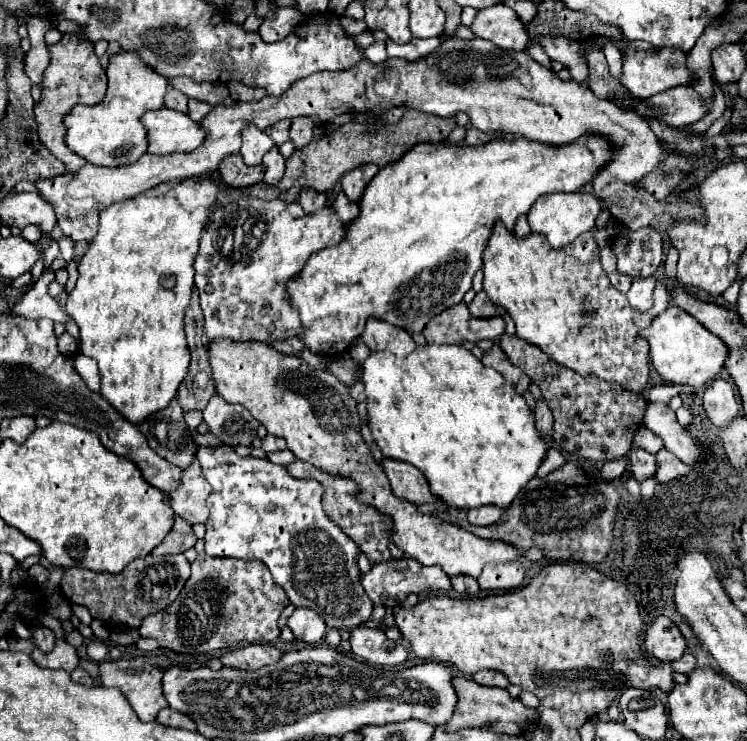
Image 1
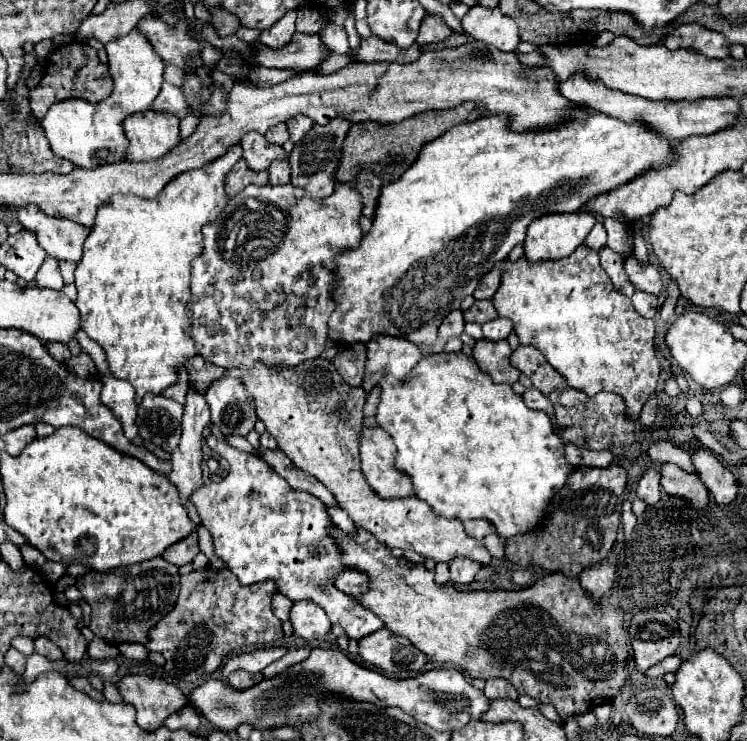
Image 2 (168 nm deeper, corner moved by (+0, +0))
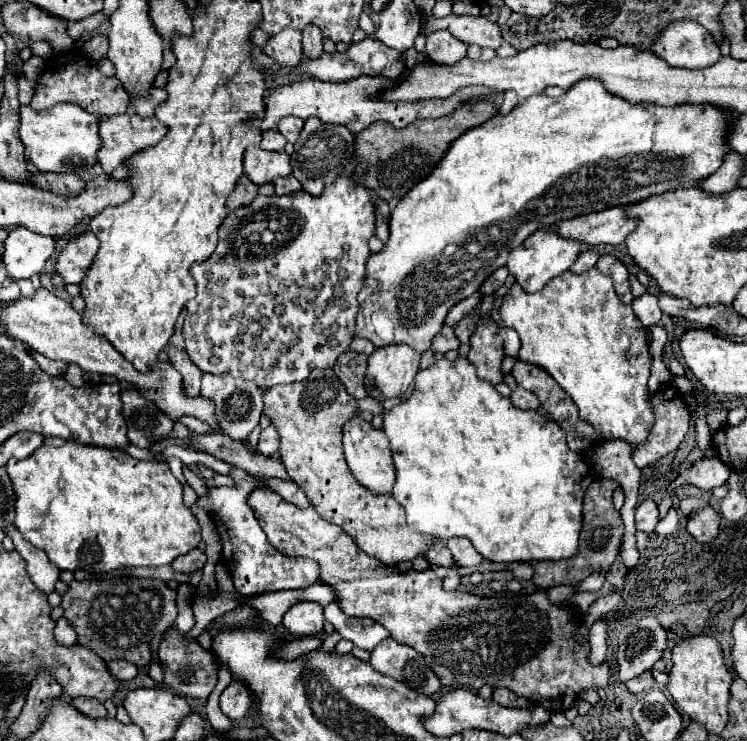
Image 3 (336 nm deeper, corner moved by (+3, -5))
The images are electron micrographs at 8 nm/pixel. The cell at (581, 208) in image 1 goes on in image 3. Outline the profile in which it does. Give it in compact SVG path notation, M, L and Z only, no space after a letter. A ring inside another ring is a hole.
M535 231L533 235L529 235L529 239L525 239L509 253L507 269L509 275L513 275L515 281L523 287L523 291L535 293L541 291L553 277L565 273L577 259L579 249L581 247L577 247L577 243L569 243L569 239L557 239L557 235L553 235L551 231Z

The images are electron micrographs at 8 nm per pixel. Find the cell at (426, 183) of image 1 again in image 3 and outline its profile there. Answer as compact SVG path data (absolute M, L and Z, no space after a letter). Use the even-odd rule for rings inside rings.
M581 79L571 89L567 89L561 97L547 97L545 93L533 95L533 97L521 101L509 115L497 115L497 117L489 119L485 125L479 125L473 131L467 131L465 135L461 135L461 139L457 139L457 143L453 143L449 147L449 151L441 159L441 167L433 169L433 175L429 175L429 179L423 179L421 183L417 183L417 187L413 187L413 191L409 191L401 199L401 203L393 209L391 223L389 223L389 231L391 231L389 243L385 245L385 249L381 253L371 255L367 259L369 279L367 279L365 291L361 291L361 295L359 295L361 311L357 317L357 335L373 341L375 347L405 343L419 353L427 351L431 347L433 337L441 331L447 311L461 299L479 291L481 283L493 271L497 271L499 267L503 267L507 263L507 253L513 247L519 247L537 229L547 229L553 223L559 223L559 221L565 221L571 217L579 217L579 215L587 215L587 213L595 213L595 211L605 211L609 207L633 205L651 195L659 195L669 189L683 187L683 185L695 185L701 179L713 175L721 167L725 155L731 151L727 147L727 135L731 131L729 115L731 115L731 111L715 107L715 105L707 105L707 103L705 105L683 103L683 105L675 105L675 107L661 107L661 105L653 105L649 101L633 103L633 101L625 101L619 95L613 95L611 91L607 91L599 79ZM373 315L377 315L377 319L387 319L393 325L393 337L377 335L377 331L373 327Z

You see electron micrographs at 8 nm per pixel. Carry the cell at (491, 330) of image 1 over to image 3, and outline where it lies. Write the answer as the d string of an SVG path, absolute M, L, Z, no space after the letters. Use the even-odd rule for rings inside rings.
M503 327L499 329L499 337L503 339L503 345L505 345L505 355L511 355L517 359L517 353L519 353L519 347L521 347L521 341L519 341L519 335L515 329L509 329L509 327Z

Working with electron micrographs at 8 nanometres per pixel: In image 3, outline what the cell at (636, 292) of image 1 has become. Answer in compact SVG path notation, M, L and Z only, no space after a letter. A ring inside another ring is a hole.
M645 293L643 297L635 299L631 305L633 305L633 311L635 311L635 315L639 317L639 321L641 321L645 327L657 325L657 323L661 321L661 315L663 315L663 311L659 309L657 295Z

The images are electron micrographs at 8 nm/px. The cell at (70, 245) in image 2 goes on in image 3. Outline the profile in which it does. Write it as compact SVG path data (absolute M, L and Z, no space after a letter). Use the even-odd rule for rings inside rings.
M91 231L83 233L75 241L67 245L67 251L63 251L57 259L57 273L65 279L65 283L81 285L95 255L99 249L99 241Z

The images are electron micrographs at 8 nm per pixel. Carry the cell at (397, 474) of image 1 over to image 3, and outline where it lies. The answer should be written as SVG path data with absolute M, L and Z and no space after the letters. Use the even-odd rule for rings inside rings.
M359 415L351 417L343 425L343 451L347 465L353 473L353 477L367 489L375 493L391 493L393 483L395 483L395 467L391 461L391 449L389 449L389 439L381 429L375 429L371 423L363 421Z

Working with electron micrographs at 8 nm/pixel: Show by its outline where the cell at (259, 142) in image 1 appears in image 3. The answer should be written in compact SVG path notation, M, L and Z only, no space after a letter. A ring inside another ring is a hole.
M247 147L243 167L245 175L255 185L265 185L277 177L291 175L291 163L287 153L271 153L261 147Z

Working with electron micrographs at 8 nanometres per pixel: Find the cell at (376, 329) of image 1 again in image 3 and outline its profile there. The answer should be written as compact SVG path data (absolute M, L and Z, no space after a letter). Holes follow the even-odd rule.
M387 345L369 355L365 391L383 403L391 397L403 397L419 371L421 353L407 345Z

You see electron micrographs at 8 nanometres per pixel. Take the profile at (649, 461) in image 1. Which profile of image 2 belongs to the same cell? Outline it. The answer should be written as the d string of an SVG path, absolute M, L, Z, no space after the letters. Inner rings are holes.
M654 468L644 470L642 478L636 486L638 498L642 498L648 506L654 506L660 500L660 474Z

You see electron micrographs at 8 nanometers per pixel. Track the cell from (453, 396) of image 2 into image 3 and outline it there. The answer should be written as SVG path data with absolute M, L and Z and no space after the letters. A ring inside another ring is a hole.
M439 359L429 369L423 369L415 377L415 385L411 391L411 397L385 411L383 413L383 431L389 437L391 451L393 451L393 463L397 481L393 487L393 497L403 505L407 513L407 523L417 531L425 535L433 535L439 541L449 541L451 537L467 537L473 547L481 553L483 559L493 563L537 563L537 561L559 561L559 559L571 559L579 553L579 533L581 533L581 519L583 519L583 495L587 487L593 483L595 475L577 453L577 471L573 473L569 463L569 447L565 441L565 431L549 421L545 413L541 411L521 411L513 407L509 397L503 397L495 391L495 387L489 381L483 381L475 375L475 367L467 359Z

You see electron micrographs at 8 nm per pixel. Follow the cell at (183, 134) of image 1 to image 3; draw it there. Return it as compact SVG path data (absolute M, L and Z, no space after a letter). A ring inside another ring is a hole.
M135 111L117 117L103 117L99 121L101 147L97 151L103 171L109 175L117 169L129 155L157 145L167 133L155 117L139 117Z

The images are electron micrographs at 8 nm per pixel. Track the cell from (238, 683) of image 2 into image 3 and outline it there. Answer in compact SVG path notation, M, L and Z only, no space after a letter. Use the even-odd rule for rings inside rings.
M233 681L221 693L221 711L231 721L241 721L249 713L249 705L251 705L251 693L241 681Z

